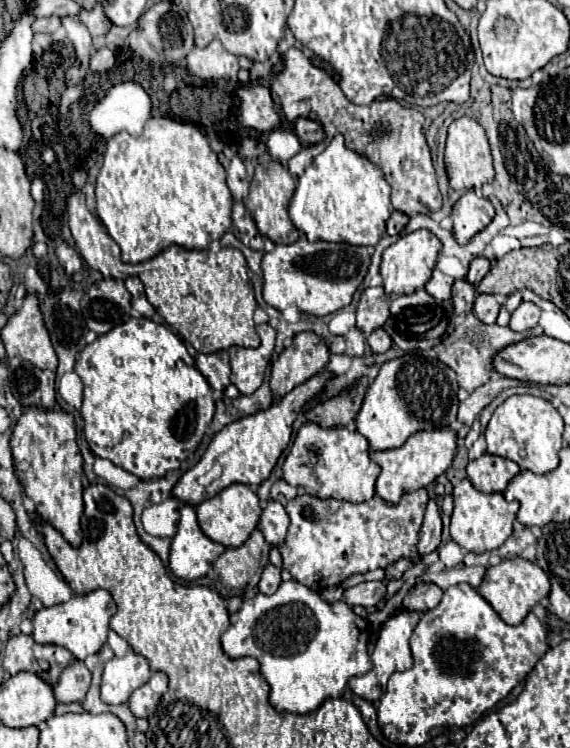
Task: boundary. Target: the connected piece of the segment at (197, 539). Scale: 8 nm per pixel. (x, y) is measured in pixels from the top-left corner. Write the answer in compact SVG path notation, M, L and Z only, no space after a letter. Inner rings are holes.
M183 504L181 520L177 526L177 534L171 540L171 556L169 556L169 568L177 578L183 580L195 580L209 572L213 562L223 554L223 546L209 540L199 524L197 524L197 512L191 504Z

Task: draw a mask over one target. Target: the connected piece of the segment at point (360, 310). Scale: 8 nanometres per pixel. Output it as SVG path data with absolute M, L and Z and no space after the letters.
M365 288L357 306L357 328L369 336L389 318L389 296L379 288Z

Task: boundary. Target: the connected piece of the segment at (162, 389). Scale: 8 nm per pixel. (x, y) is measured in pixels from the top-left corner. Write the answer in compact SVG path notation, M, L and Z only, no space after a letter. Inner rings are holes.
M131 318L107 334L101 334L93 344L83 348L75 362L75 372L85 386L81 414L85 422L83 432L89 440L91 452L99 458L111 460L115 466L121 466L141 480L161 478L165 472L177 470L197 448L215 414L211 388L197 370L195 360L189 356L181 338L165 324L157 324L149 318Z

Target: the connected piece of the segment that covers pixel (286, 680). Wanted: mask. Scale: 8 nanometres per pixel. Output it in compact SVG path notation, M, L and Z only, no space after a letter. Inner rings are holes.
M295 580L281 582L279 590L273 596L257 594L251 600L243 600L241 610L231 614L231 626L221 636L223 652L231 660L245 658L245 656L253 656L259 660L263 668L263 676L271 686L271 692L269 692L271 706L279 712L285 710L295 714L307 714L317 710L323 700L341 696L349 678L371 670L367 640L369 640L369 622L359 618L351 606L347 606L343 600L329 604L319 596L319 592Z

